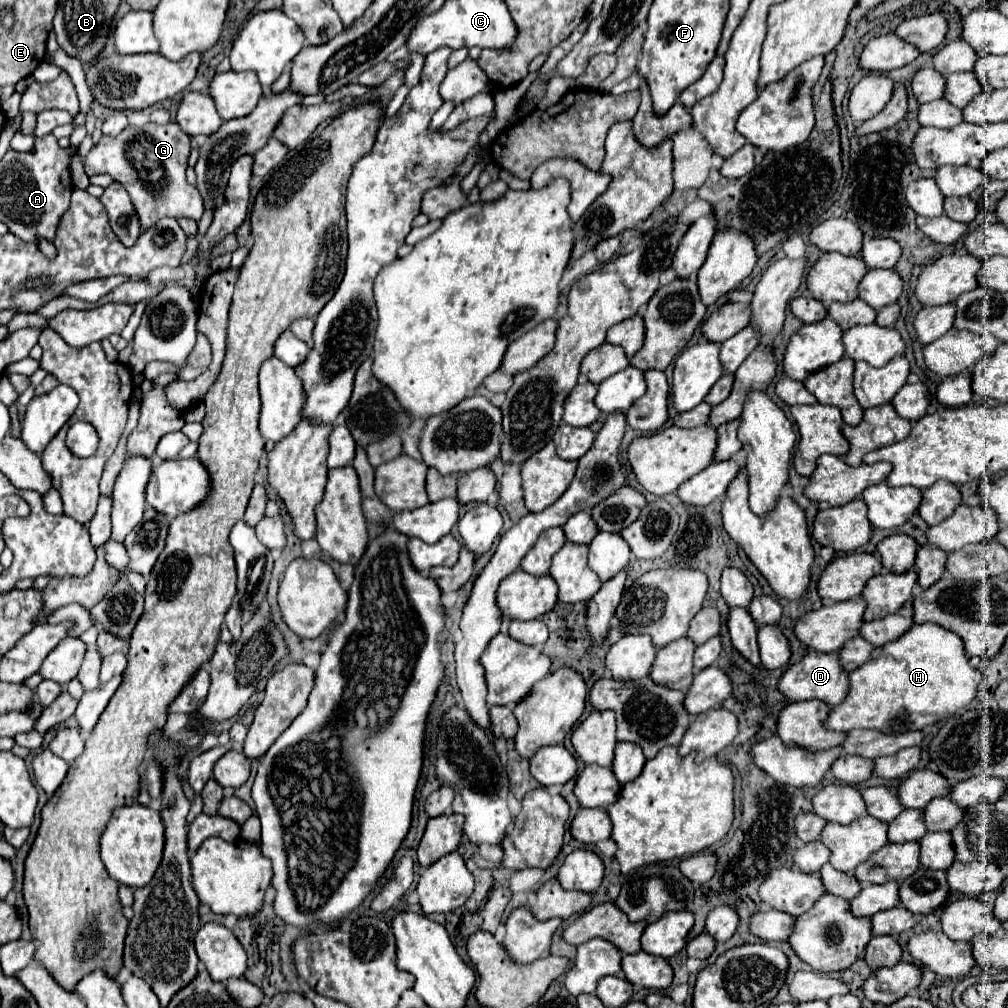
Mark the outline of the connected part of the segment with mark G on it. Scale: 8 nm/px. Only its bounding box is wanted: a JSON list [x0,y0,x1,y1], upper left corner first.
[85,122,203,232]

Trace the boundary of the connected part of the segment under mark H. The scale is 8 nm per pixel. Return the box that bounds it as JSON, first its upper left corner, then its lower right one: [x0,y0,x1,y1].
[827,624,983,734]

